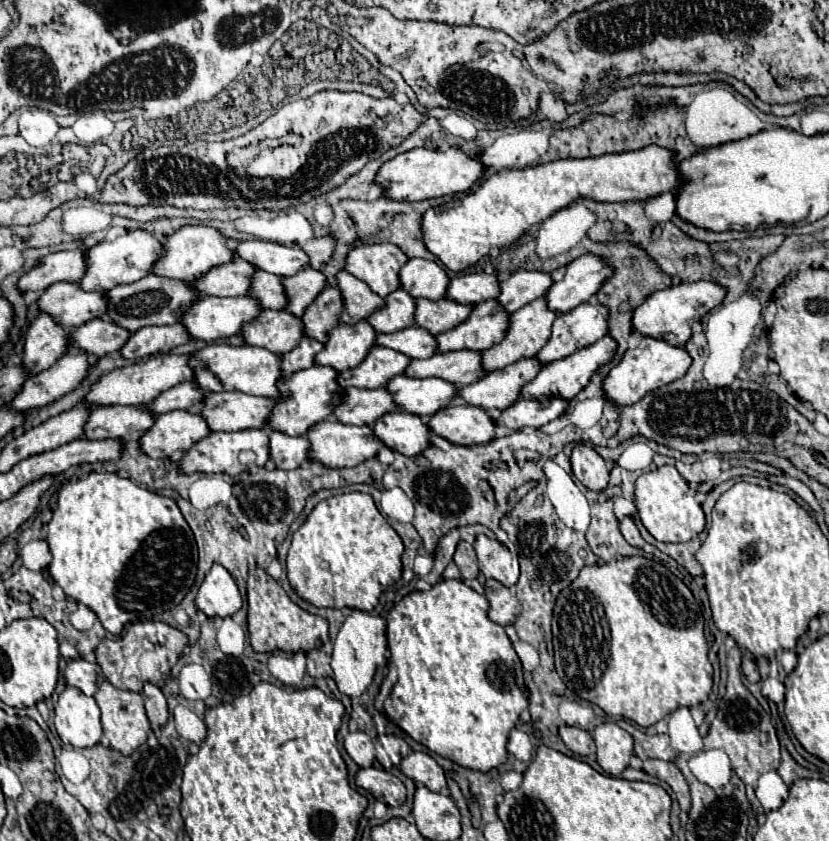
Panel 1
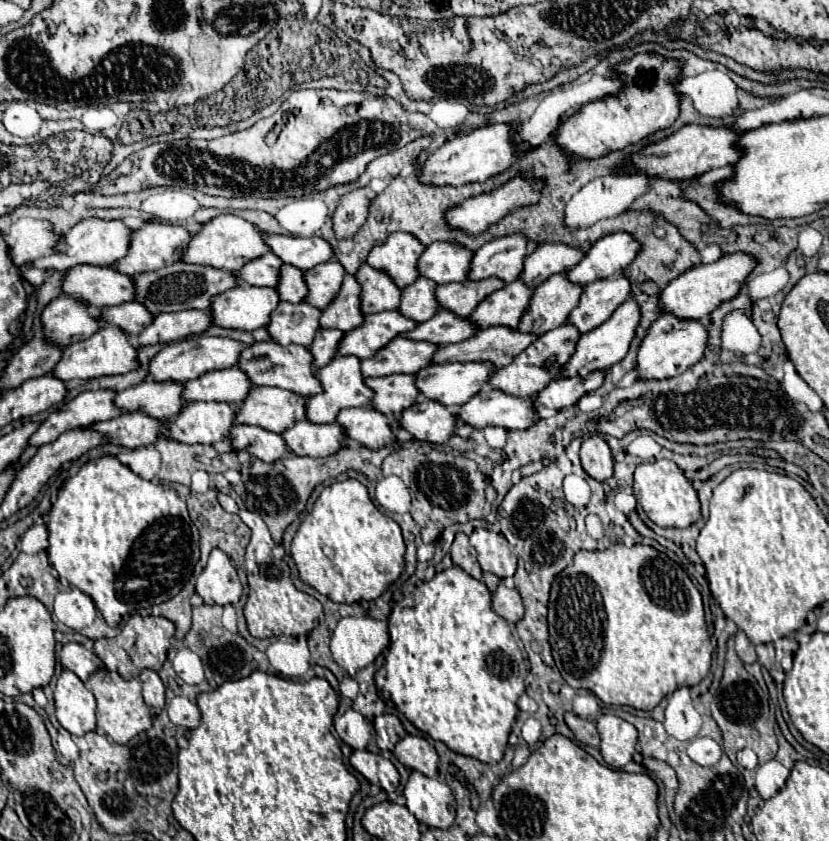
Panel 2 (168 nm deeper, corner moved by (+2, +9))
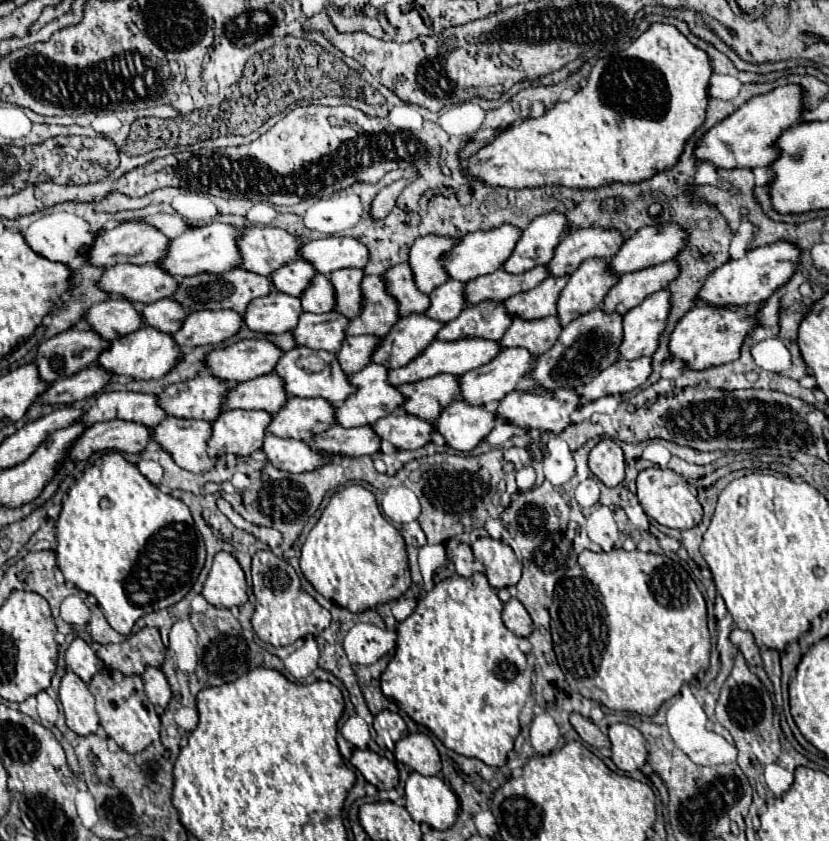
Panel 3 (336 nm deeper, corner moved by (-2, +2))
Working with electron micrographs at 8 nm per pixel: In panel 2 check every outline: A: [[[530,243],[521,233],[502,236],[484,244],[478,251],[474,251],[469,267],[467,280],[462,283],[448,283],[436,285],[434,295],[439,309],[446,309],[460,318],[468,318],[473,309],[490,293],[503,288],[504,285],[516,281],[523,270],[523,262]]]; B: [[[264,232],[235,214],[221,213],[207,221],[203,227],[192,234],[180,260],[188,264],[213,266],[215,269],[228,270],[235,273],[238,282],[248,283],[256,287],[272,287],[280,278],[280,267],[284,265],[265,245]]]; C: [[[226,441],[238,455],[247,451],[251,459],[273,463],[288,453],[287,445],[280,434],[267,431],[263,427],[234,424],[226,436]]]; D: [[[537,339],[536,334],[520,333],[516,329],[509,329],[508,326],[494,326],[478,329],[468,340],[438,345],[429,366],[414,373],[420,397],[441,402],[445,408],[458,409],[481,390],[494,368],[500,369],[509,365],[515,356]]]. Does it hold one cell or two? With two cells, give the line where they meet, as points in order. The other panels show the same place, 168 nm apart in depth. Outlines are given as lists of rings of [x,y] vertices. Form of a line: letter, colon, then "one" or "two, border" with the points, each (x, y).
A: two, border (467, 280), (495, 277), (505, 284)
B: two, border (270, 250), (252, 258), (235, 273)
C: one
D: two, border (430, 364), (474, 361), (488, 362), (493, 368)

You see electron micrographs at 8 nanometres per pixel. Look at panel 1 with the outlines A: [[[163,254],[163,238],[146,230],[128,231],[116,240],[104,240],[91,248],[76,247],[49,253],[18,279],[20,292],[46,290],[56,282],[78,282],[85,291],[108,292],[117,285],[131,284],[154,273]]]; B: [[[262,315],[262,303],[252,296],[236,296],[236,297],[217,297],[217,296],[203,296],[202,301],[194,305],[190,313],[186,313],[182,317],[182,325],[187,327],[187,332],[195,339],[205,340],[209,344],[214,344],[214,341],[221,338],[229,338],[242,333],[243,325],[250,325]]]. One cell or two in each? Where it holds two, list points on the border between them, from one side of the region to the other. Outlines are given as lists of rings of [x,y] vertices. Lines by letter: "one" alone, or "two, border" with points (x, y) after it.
A: two, border (88, 250), (86, 254), (86, 270), (78, 280), (79, 282)
B: one

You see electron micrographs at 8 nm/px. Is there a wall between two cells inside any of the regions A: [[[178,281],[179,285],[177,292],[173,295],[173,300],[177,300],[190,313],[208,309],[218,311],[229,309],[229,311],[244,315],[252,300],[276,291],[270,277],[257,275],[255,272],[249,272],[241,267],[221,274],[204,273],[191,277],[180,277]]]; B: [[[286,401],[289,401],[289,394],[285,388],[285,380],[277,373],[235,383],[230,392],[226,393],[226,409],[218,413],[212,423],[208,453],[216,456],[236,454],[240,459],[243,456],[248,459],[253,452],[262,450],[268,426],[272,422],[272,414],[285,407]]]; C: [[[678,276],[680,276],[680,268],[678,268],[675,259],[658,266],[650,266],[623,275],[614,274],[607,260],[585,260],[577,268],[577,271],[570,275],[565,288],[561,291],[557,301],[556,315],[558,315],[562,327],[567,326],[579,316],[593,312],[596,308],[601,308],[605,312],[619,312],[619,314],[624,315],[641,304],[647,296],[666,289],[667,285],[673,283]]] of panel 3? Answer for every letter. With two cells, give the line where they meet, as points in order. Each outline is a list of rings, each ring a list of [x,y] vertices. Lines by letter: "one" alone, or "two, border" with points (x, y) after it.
A: one
B: two, border (226, 409), (260, 409), (266, 410), (271, 414)
C: two, border (620, 275), (602, 299), (600, 307)

